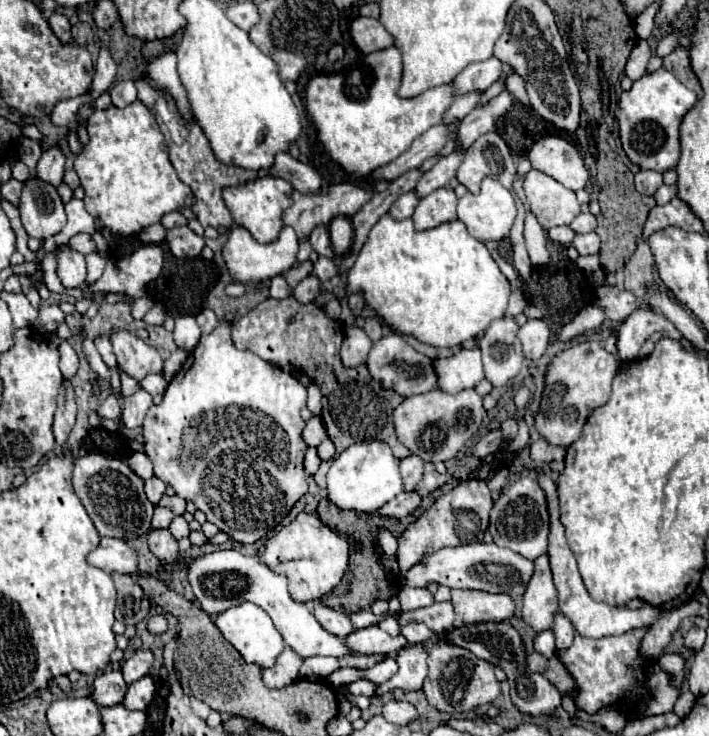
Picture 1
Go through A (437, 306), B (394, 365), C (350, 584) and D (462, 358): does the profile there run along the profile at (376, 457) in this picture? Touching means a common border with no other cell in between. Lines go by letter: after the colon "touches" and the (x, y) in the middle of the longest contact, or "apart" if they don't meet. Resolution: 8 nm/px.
A: apart
B: apart
C: touches (348, 509)
D: apart

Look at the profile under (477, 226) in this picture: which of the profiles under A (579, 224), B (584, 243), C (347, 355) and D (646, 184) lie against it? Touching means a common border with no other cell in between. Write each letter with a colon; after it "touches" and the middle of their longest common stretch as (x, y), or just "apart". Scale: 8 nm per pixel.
A: apart
B: apart
C: apart
D: apart

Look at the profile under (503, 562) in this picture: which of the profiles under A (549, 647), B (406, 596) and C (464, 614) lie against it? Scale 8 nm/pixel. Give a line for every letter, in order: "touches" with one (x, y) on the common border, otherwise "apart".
A: apart
B: touches (414, 587)
C: touches (485, 591)

